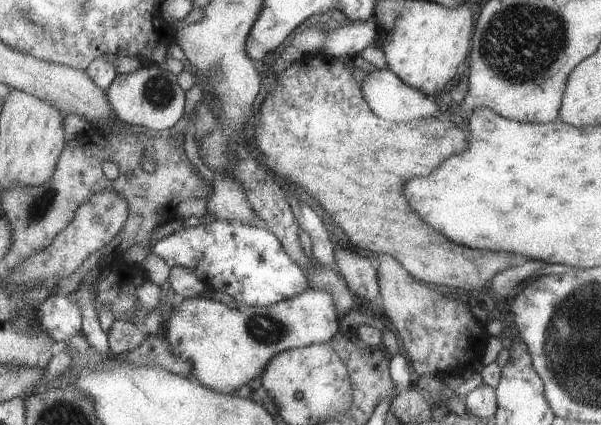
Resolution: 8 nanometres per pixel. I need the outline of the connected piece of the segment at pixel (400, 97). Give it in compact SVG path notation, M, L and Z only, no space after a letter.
M386 67L375 69L368 73L361 82L365 101L369 101L369 109L379 117L385 117L390 122L406 122L423 116L437 116L443 110L445 101L436 100L421 90L408 86L400 77L391 73Z

